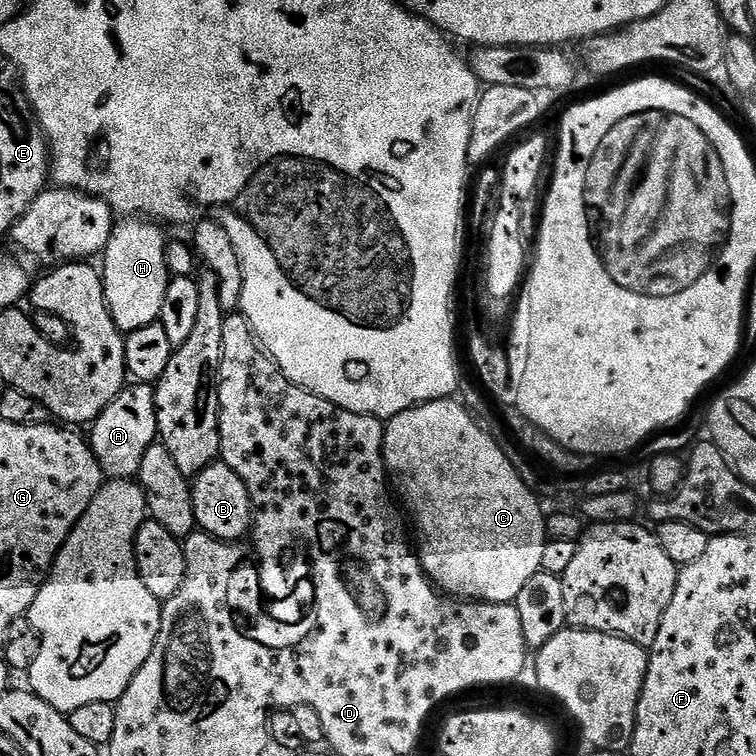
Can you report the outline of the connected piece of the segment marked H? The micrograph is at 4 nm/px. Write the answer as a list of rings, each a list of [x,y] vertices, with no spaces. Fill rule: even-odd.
[[[144,218],[121,219],[113,227],[110,242],[102,253],[106,306],[125,334],[157,323],[162,314],[162,302],[166,298],[170,277],[166,266],[168,240],[159,227],[163,228],[159,223]]]

